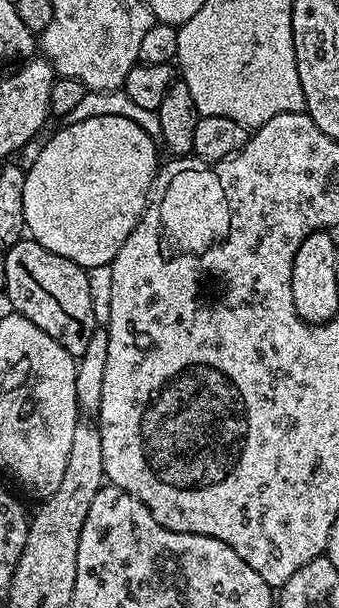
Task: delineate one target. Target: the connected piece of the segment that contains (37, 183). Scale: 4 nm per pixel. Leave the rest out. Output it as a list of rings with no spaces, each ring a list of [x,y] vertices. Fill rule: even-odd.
[[[102,115],[63,125],[51,140],[44,142],[37,161],[33,161],[33,169],[26,172],[25,221],[30,238],[84,269],[110,265],[147,208],[151,184],[161,166],[155,143],[153,136],[129,121],[129,117]]]

